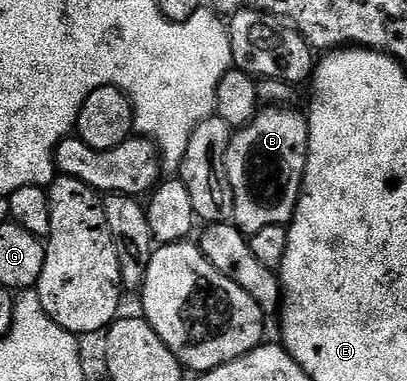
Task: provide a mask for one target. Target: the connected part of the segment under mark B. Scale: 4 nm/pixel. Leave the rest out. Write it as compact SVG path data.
M265 106L255 119L233 133L227 150L227 178L233 191L233 219L246 234L263 226L288 225L297 209L309 157L309 122L289 106Z

